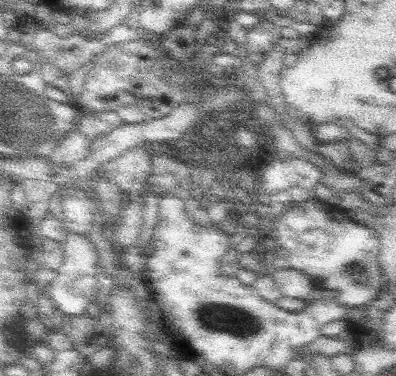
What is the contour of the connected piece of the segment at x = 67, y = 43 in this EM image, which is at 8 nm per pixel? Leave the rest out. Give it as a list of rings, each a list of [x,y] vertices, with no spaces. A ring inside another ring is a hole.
[[[47,24],[42,32],[38,30],[38,32],[34,32],[34,36],[28,34],[26,37],[27,38],[24,38],[24,42],[32,44],[34,50],[42,52],[42,56],[46,56],[46,60],[52,62],[50,65],[56,66],[56,68],[64,72],[65,75],[69,75],[81,67],[90,66],[92,62],[100,57],[110,46],[112,46],[112,44],[146,39],[152,37],[152,35],[143,27],[138,30],[133,30],[124,24],[120,24],[120,26],[112,28],[112,30],[108,30],[108,32],[106,32],[104,36],[100,36],[100,38],[84,38],[82,34],[78,34],[73,30],[66,38],[60,38],[60,34],[58,36],[52,34],[50,27]]]

